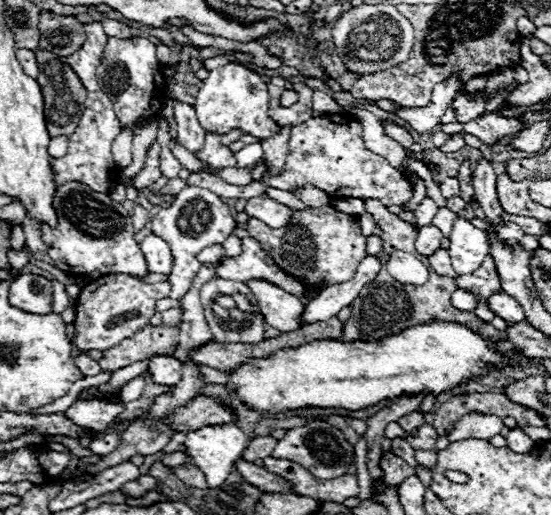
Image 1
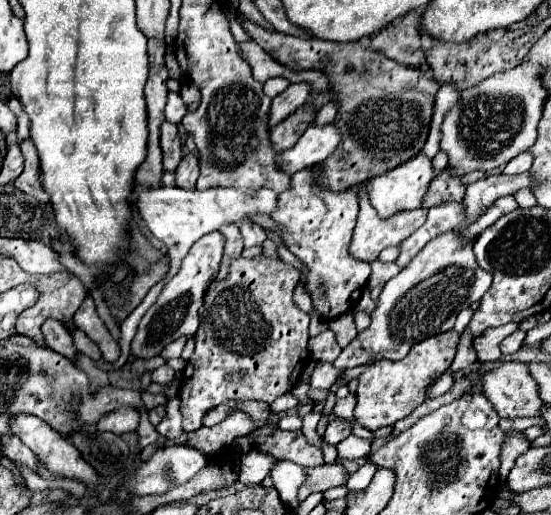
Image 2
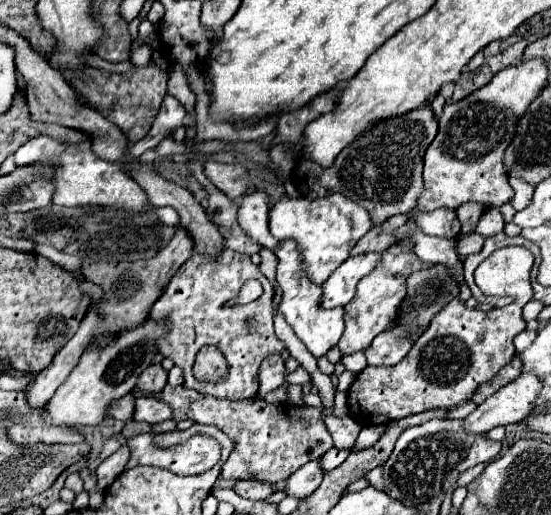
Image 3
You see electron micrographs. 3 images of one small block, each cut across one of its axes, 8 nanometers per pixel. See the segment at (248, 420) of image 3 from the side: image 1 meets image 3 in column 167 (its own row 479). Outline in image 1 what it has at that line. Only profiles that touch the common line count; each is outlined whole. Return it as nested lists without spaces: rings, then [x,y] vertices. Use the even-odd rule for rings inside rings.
[[[386,452],[386,460],[382,460],[382,470],[384,470],[386,482],[392,486],[398,486],[404,478],[416,474],[416,470],[412,466],[408,466],[402,458],[394,456],[392,452]]]

